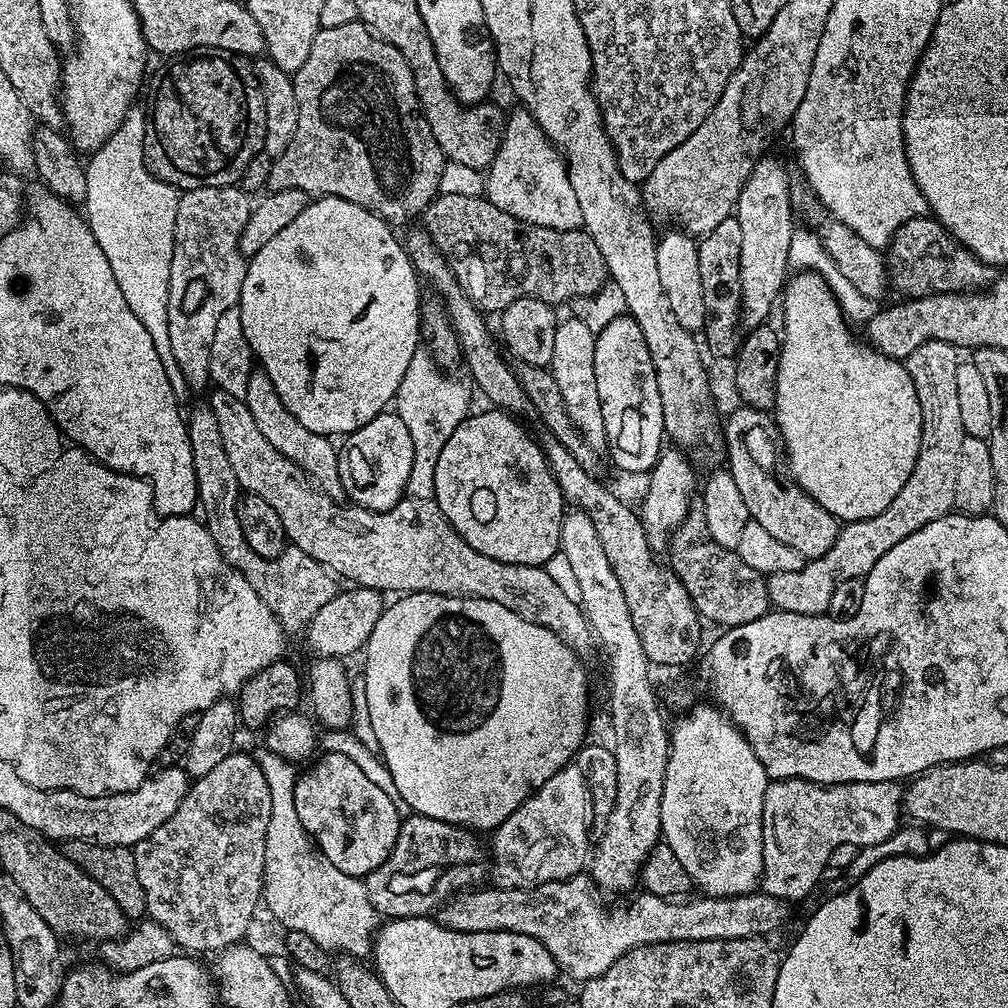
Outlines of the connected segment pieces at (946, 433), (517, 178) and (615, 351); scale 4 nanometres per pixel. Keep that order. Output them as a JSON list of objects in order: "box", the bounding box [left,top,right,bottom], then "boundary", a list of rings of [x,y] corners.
[{"box":[767,340,965,616],"boundary":[[[927,340],[918,350],[908,355],[906,367],[910,378],[914,382],[914,390],[918,394],[918,406],[922,410],[922,438],[918,458],[914,462],[914,470],[910,470],[910,478],[902,490],[882,514],[878,514],[869,520],[854,520],[845,523],[840,533],[836,535],[834,546],[826,550],[818,558],[804,563],[802,570],[792,570],[786,574],[774,574],[767,577],[768,603],[773,609],[781,612],[793,612],[794,614],[806,614],[807,616],[822,616],[827,613],[830,606],[830,597],[834,594],[838,582],[847,580],[863,580],[870,570],[874,570],[874,562],[902,542],[902,538],[914,534],[914,530],[922,530],[926,522],[934,522],[934,518],[942,518],[953,511],[955,496],[954,490],[957,485],[958,458],[962,449],[965,433],[962,426],[961,407],[958,406],[957,371],[961,364],[961,357],[953,344],[947,344],[941,340]]]},{"box":[486,106,582,228],"boundary":[[[523,106],[507,113],[500,148],[486,169],[486,198],[498,206],[498,210],[506,210],[506,214],[514,214],[514,218],[527,224],[543,228],[580,228],[582,225],[582,210],[578,198],[574,198],[574,186],[570,186],[567,163]]]},{"box":[594,314,666,472],"boundary":[[[622,314],[596,333],[594,378],[598,378],[598,398],[602,398],[607,455],[612,455],[613,462],[624,472],[651,472],[666,440],[662,398],[658,394],[650,346],[646,346],[646,338],[642,338],[642,326],[631,316]]]}]

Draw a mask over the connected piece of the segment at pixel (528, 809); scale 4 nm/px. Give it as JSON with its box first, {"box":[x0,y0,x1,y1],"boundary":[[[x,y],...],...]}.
{"box":[490,762,590,888],"boundary":[[[573,762],[558,770],[548,781],[537,788],[506,822],[502,822],[491,833],[490,860],[494,865],[494,876],[502,888],[532,888],[548,880],[569,880],[571,876],[581,875],[590,860],[590,805],[588,787],[584,771],[579,763]]]}

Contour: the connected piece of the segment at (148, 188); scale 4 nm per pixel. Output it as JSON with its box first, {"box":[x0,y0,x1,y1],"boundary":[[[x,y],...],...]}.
{"box":[82,106,190,402],"boundary":[[[133,106],[118,130],[114,130],[108,141],[87,157],[84,169],[86,198],[82,212],[94,238],[98,238],[98,246],[102,246],[102,254],[106,254],[106,259],[110,261],[110,270],[114,270],[114,279],[118,281],[130,311],[138,317],[138,322],[142,322],[146,334],[150,334],[154,342],[154,350],[158,350],[158,358],[162,358],[174,398],[184,402],[190,391],[170,350],[167,325],[175,218],[181,193],[172,184],[156,177],[144,160],[147,121],[145,109]]]}

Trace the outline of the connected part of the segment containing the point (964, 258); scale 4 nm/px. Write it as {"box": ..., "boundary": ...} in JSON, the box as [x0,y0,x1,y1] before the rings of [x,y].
{"box":[886,215,994,298],"boundary":[[[931,215],[914,218],[894,233],[886,249],[886,267],[891,287],[908,298],[934,292],[976,292],[987,289],[994,280],[993,269],[949,236]]]}

